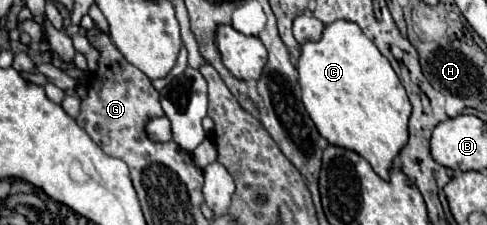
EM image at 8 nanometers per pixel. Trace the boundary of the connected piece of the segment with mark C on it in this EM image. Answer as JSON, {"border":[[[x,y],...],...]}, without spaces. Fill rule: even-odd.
{"border":[[[337,20],[327,24],[323,30],[323,38],[319,42],[305,42],[301,46],[301,56],[297,62],[299,86],[303,94],[305,110],[315,122],[319,134],[333,146],[347,148],[363,156],[371,168],[383,178],[389,180],[389,172],[395,166],[399,152],[407,146],[409,140],[409,116],[411,102],[407,92],[391,68],[389,60],[377,50],[377,46],[361,32],[361,28],[347,20]]]}

